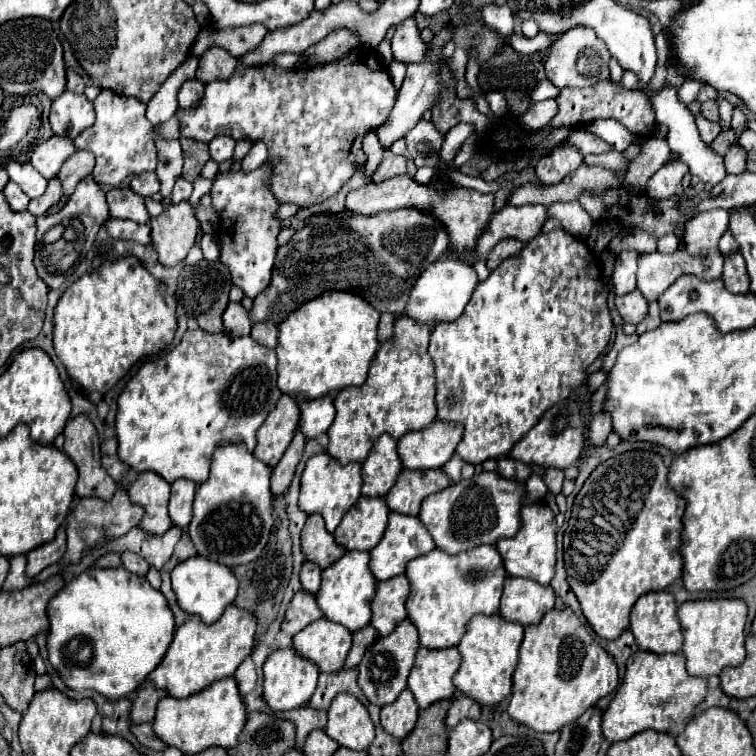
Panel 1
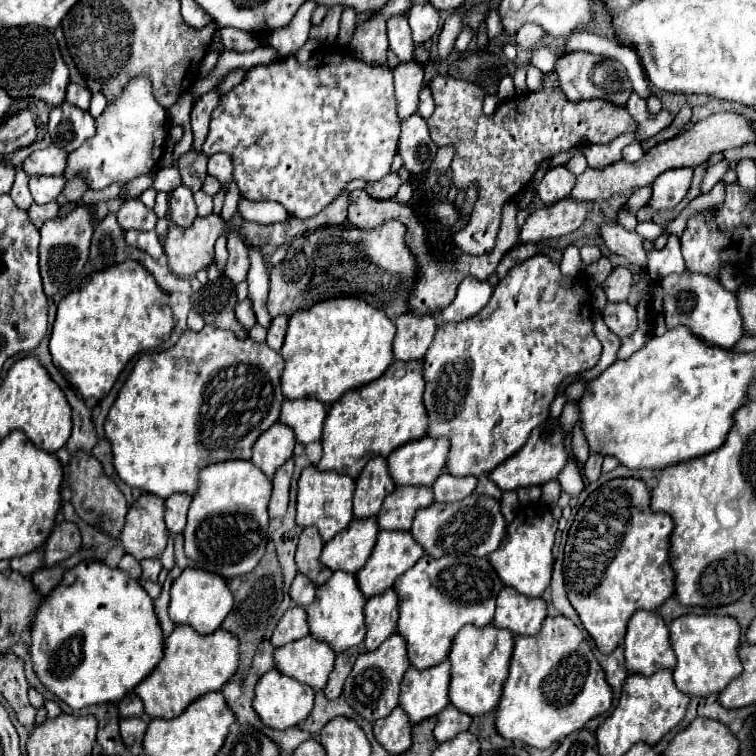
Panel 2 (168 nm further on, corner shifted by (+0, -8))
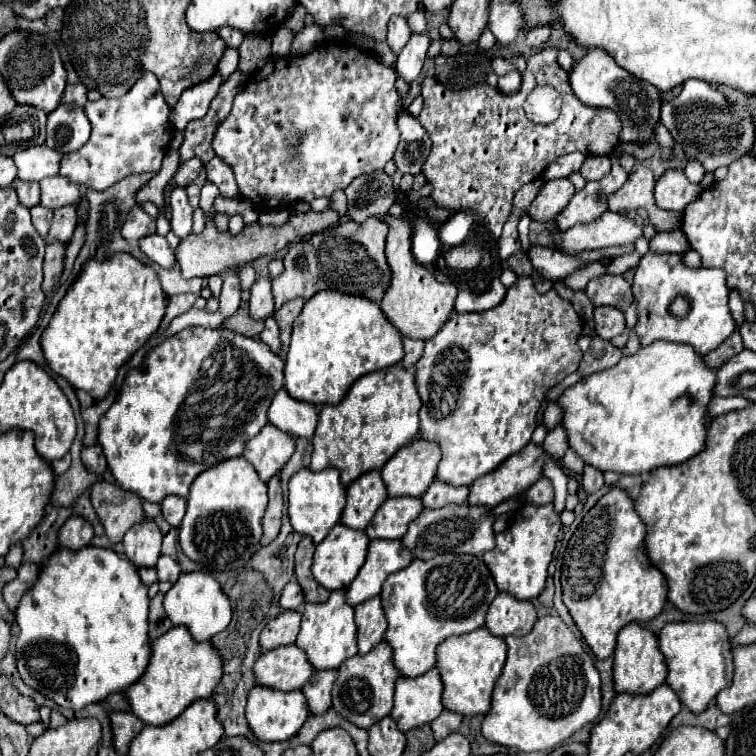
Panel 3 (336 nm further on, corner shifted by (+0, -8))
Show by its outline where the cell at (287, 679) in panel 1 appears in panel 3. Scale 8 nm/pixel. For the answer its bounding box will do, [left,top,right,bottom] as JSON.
[246,686,308,742]

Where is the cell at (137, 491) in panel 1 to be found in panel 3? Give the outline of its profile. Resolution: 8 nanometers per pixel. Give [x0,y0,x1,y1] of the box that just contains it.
[124,518,162,566]

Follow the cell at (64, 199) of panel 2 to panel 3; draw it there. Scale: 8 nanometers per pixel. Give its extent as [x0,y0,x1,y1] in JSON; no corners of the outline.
[48,206,76,242]

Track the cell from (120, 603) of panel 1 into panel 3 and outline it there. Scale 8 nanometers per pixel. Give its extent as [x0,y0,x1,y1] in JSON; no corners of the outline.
[16,546,152,710]

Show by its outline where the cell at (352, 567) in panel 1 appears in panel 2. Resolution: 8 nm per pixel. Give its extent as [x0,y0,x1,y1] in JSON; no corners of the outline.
[306,572,366,654]

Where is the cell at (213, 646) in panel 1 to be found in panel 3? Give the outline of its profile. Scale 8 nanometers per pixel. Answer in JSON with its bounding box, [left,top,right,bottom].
[126,626,222,726]

